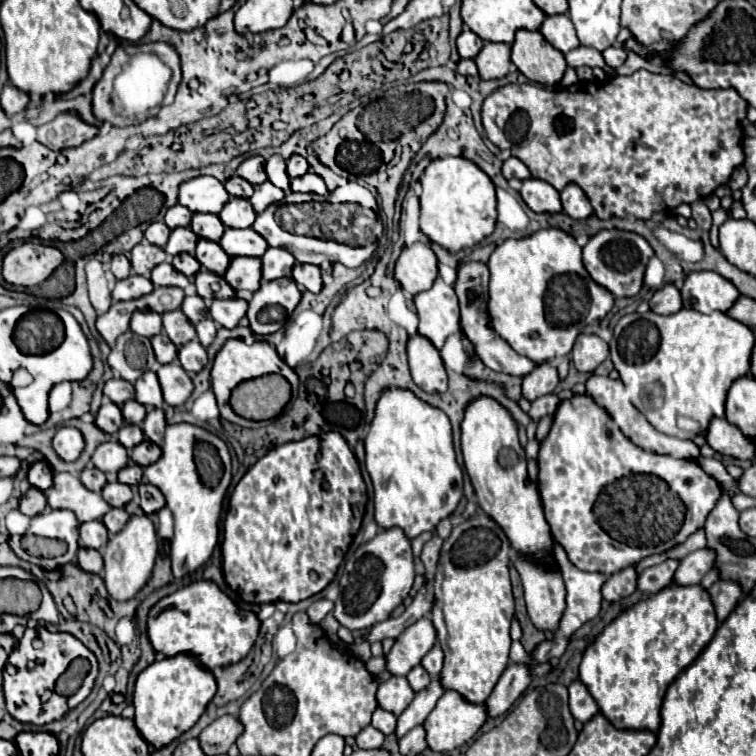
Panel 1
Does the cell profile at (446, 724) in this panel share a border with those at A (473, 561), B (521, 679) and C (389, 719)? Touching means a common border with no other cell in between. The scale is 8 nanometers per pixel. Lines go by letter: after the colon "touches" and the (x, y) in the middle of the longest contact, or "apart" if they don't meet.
A: touches (463, 697)
B: touches (485, 710)
C: apart

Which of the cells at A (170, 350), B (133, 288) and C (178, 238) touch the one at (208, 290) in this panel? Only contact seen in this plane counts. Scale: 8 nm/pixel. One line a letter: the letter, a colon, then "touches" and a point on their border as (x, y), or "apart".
A: apart
B: apart
C: apart

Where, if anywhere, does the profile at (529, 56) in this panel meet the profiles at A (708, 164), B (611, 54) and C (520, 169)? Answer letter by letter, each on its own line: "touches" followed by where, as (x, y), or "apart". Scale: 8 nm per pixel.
A: touches (541, 84)
B: apart
C: apart

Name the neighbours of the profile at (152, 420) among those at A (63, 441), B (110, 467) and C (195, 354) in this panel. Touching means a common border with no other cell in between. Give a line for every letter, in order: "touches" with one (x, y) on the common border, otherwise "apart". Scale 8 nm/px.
A: apart
B: apart
C: apart

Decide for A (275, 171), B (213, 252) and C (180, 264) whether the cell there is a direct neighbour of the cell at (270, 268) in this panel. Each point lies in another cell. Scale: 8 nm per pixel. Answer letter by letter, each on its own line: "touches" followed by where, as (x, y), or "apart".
A: apart
B: apart
C: apart

